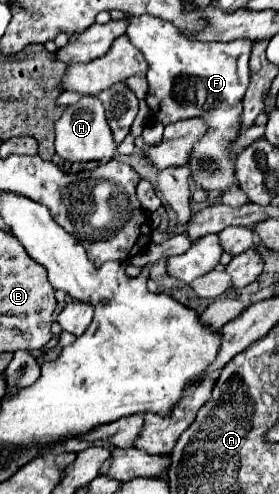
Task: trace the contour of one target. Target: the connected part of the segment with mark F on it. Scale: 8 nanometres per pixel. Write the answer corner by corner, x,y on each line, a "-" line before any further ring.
132,16
130,18
130,26
126,30
130,42
144,54
144,58
148,60
150,68
148,68
148,94
146,94
146,104
150,106
150,112
154,116
154,120
162,122
162,124
172,124
184,118
194,118
200,116
206,120
206,124
210,126
206,138
200,140
200,144
196,146
196,184
208,192
224,192
230,186
238,184
234,178
234,160
230,160
232,156
232,146
234,140
238,136
236,128
238,128
238,120
240,120
240,112
242,112
242,96
248,88
248,60
250,60
250,52
252,52
252,42
250,40
232,40
232,42
200,42
194,38
184,36
176,26
172,26
170,22
164,22
160,18
152,18
152,16

